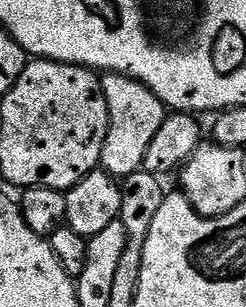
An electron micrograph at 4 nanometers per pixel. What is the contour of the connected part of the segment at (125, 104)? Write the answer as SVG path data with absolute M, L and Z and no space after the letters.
M106 73L101 78L101 87L107 100L109 135L103 144L100 169L118 180L129 180L136 170L140 171L144 167L147 148L151 148L155 132L159 132L163 125L167 108L158 100L155 92L151 92L151 88L139 80L128 78L126 74Z

